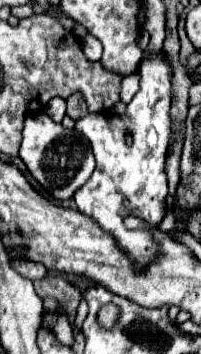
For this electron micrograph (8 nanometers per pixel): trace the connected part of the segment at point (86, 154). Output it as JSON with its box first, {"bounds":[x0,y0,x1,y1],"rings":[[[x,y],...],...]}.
{"bounds":[20,112,94,200],"rings":[[[34,112],[26,116],[20,158],[24,160],[30,174],[58,200],[72,198],[74,192],[94,172],[94,154],[88,140],[76,130],[66,130],[62,124],[54,122],[46,112]]]}

